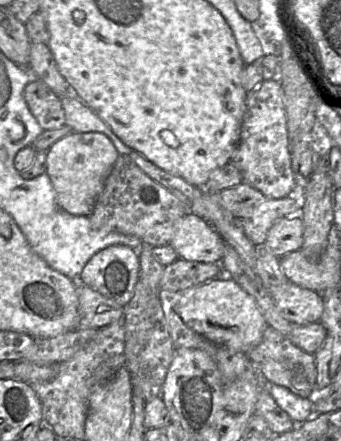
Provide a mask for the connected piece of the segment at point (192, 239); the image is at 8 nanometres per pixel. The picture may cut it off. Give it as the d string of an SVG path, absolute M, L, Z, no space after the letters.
M187 212L175 223L170 245L179 258L188 261L220 263L226 243L203 218Z

